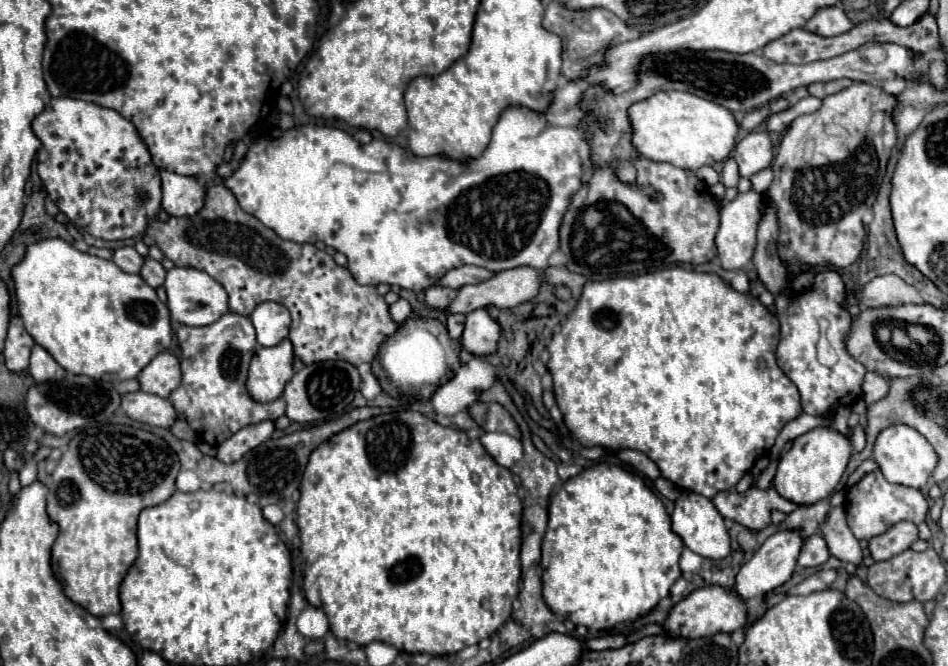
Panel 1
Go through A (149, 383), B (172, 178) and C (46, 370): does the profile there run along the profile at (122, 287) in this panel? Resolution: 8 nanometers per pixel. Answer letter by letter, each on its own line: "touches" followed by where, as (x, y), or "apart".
A: touches (152, 359)
B: apart
C: touches (52, 356)

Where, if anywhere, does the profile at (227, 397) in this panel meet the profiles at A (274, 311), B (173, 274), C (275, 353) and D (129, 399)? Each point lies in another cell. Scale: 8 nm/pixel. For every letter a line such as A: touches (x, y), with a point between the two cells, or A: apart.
A: touches (254, 330)
B: touches (205, 324)
C: touches (246, 383)
D: touches (173, 407)

